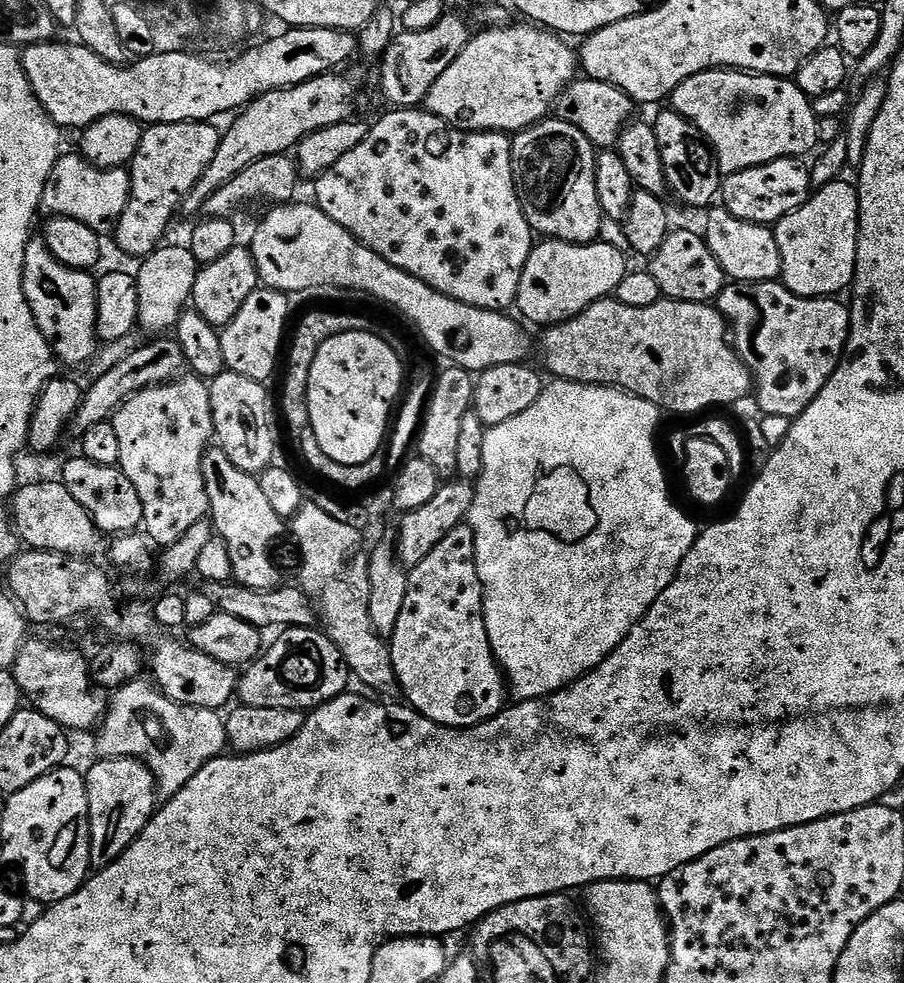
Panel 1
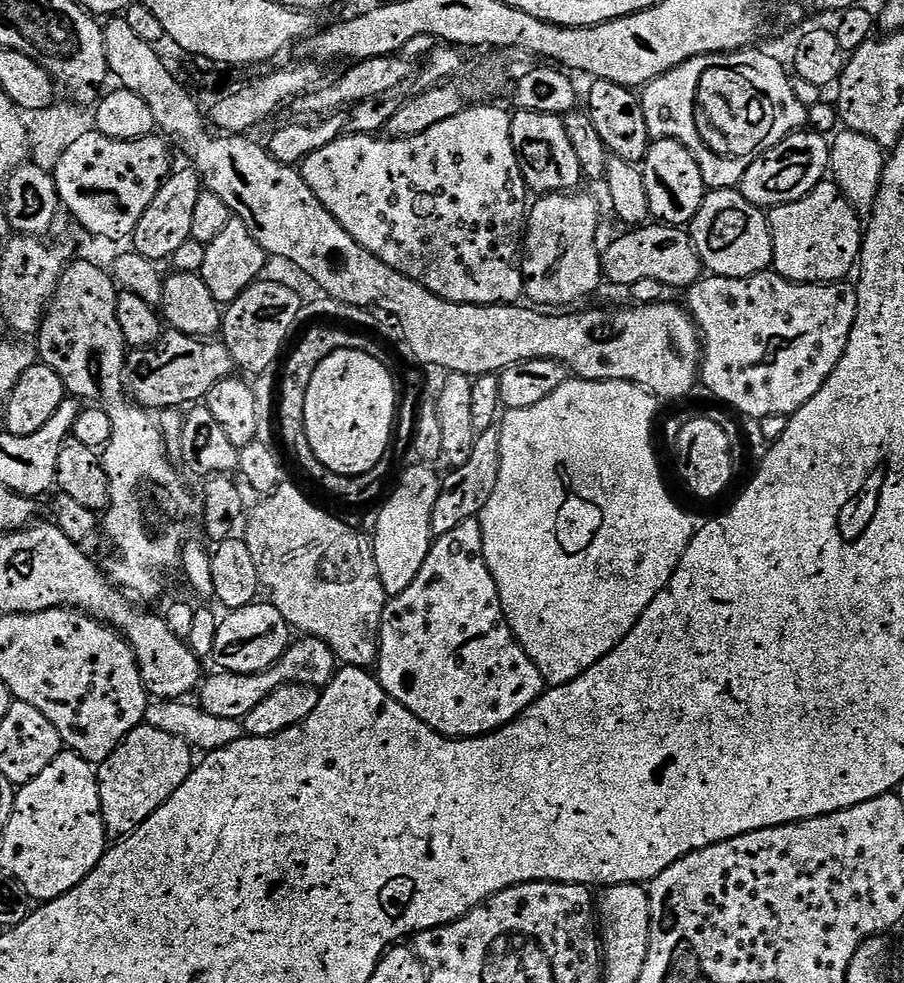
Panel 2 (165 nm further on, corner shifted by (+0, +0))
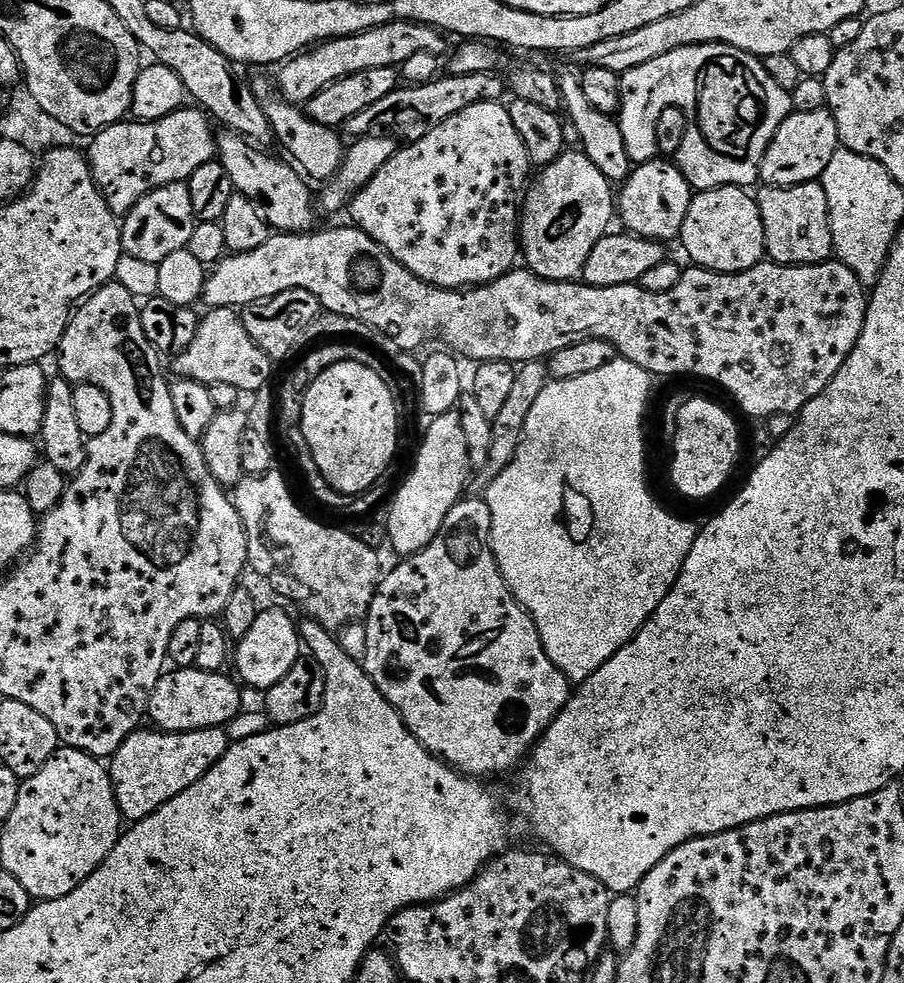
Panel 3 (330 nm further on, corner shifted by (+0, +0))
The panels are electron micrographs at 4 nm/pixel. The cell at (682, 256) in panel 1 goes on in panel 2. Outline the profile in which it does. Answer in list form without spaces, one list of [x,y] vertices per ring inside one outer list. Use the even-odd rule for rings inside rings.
[[[652,222],[625,232],[628,232],[625,236],[618,237],[608,249],[603,249],[602,268],[607,279],[609,276],[616,284],[630,286],[642,278],[654,278],[677,290],[687,290],[701,279],[700,256],[691,235],[683,227]]]

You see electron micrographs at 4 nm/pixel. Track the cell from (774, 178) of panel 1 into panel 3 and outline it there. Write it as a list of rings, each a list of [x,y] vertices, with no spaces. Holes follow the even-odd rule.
[[[827,107],[809,112],[793,111],[784,119],[774,134],[770,146],[760,163],[761,185],[769,188],[793,188],[799,184],[819,181],[820,175],[830,166],[836,149],[841,147],[838,126]]]

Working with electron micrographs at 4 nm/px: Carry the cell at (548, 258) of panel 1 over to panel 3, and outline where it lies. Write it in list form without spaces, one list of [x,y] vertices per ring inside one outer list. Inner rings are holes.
[[[566,150],[553,164],[547,165],[540,177],[531,181],[522,201],[522,215],[518,229],[518,244],[527,271],[541,276],[543,280],[575,281],[583,273],[590,250],[598,246],[603,236],[609,235],[608,223],[614,220],[614,188],[604,177],[602,170],[586,158],[583,151]]]

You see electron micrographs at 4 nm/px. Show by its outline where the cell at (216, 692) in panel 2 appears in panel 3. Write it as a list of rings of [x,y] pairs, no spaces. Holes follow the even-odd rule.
[[[197,667],[165,671],[158,686],[154,686],[154,694],[148,703],[147,719],[153,720],[156,723],[153,725],[161,732],[193,732],[207,728],[224,728],[242,711],[241,685],[229,676],[224,672],[204,672]]]

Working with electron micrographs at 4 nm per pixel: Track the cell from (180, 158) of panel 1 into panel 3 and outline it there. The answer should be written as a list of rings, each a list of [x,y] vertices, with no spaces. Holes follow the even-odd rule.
[[[390,22],[374,30],[366,30],[362,34],[330,40],[287,61],[279,69],[281,72],[278,92],[289,104],[307,106],[314,94],[326,90],[326,86],[350,74],[362,74],[362,70],[399,69],[414,54],[440,54],[444,48],[443,39],[445,40],[445,37],[437,29],[428,28],[424,24]]]

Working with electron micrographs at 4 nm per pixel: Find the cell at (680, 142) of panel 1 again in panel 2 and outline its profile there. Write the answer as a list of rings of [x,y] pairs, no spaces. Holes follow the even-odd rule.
[[[679,140],[652,142],[643,160],[642,171],[646,182],[646,198],[650,198],[651,219],[669,226],[691,225],[706,195],[702,170],[692,151]]]

